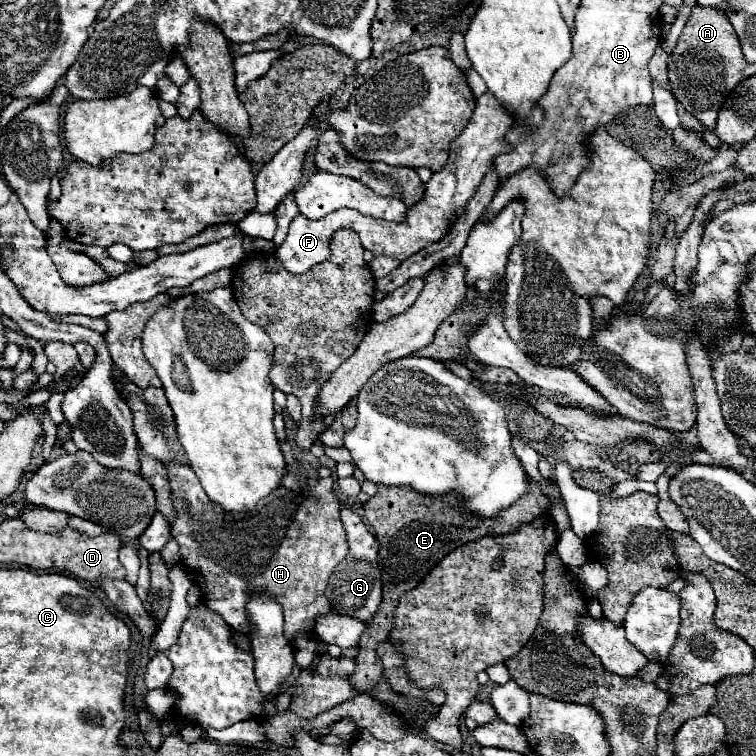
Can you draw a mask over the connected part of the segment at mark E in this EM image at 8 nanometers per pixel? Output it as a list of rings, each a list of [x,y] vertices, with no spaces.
[[[532,481],[532,491],[526,497],[518,499],[510,509],[502,511],[498,517],[474,519],[460,513],[454,495],[440,499],[440,497],[418,495],[416,491],[412,491],[412,487],[378,485],[378,493],[362,505],[362,515],[380,543],[378,559],[380,559],[384,587],[382,587],[380,609],[368,621],[368,631],[364,631],[366,635],[362,635],[360,639],[356,669],[354,675],[350,677],[352,697],[356,697],[358,693],[369,693],[382,677],[382,663],[376,655],[376,647],[378,643],[388,641],[388,635],[394,627],[394,609],[398,605],[400,595],[414,589],[428,575],[428,571],[432,571],[434,565],[438,565],[440,559],[444,559],[456,547],[486,535],[514,533],[524,523],[532,523],[534,519],[546,515],[546,495],[540,491],[540,485]]]

